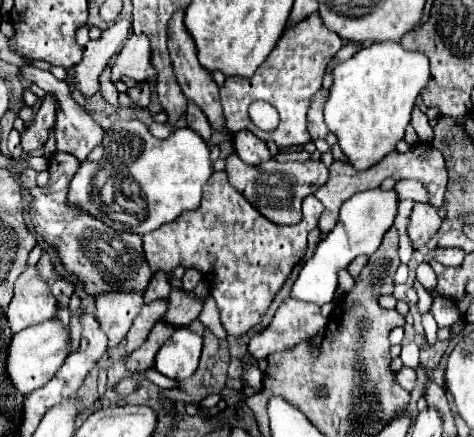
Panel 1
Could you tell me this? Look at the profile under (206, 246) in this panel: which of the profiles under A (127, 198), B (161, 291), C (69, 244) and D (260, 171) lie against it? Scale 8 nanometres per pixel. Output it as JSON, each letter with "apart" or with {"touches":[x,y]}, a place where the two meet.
{"A":{"touches":[185,211]},"B":{"touches":[162,270]},"C":{"touches":[145,257]},"D":{"touches":[259,211]}}

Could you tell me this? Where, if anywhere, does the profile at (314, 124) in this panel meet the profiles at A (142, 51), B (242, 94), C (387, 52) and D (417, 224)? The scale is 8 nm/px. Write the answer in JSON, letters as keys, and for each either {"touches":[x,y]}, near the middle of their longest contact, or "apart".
{"A":"apart","B":{"touches":[306,114]},"C":{"touches":[323,113]},"D":"apart"}

